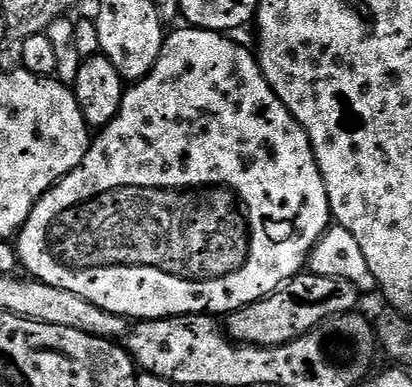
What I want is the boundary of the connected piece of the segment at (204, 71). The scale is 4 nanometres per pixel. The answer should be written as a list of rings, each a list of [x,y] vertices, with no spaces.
[[[183,25],[180,31],[172,35],[170,32],[164,38],[157,65],[153,65],[144,79],[132,82],[124,90],[121,109],[115,120],[94,136],[81,165],[40,197],[33,213],[19,230],[17,254],[22,270],[27,270],[24,272],[32,280],[77,293],[77,297],[85,297],[85,301],[114,315],[122,315],[131,321],[146,321],[172,319],[174,315],[226,317],[232,311],[240,311],[242,307],[272,295],[307,267],[312,249],[333,223],[329,193],[321,177],[311,138],[267,83],[258,58],[231,39],[234,38],[218,31],[203,31],[190,25]]]

